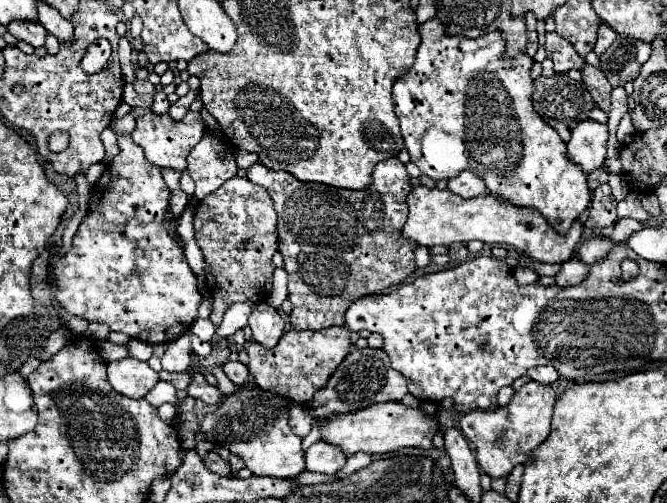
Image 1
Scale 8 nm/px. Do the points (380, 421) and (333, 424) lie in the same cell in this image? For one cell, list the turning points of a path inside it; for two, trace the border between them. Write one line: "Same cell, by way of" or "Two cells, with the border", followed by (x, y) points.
Same cell, by way of (335, 429)

